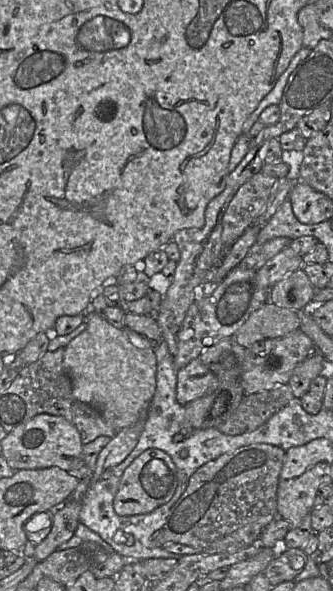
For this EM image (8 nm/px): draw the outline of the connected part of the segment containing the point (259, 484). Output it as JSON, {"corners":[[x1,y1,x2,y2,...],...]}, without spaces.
{"corners":[[257,443,225,453,201,466,169,510,162,528,152,534,157,547,167,542,193,547,200,554,235,553,259,544,263,529,277,512,277,488,286,451]]}

